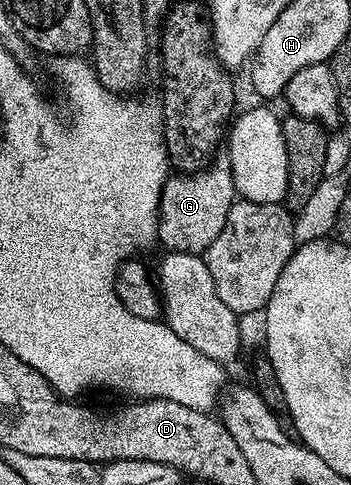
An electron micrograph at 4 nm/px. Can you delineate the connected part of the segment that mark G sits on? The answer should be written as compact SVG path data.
M226 158L216 159L199 172L172 175L163 188L159 203L158 243L163 243L167 252L194 256L206 253L217 234L225 230L225 218L229 218L229 210L236 199L231 162Z

